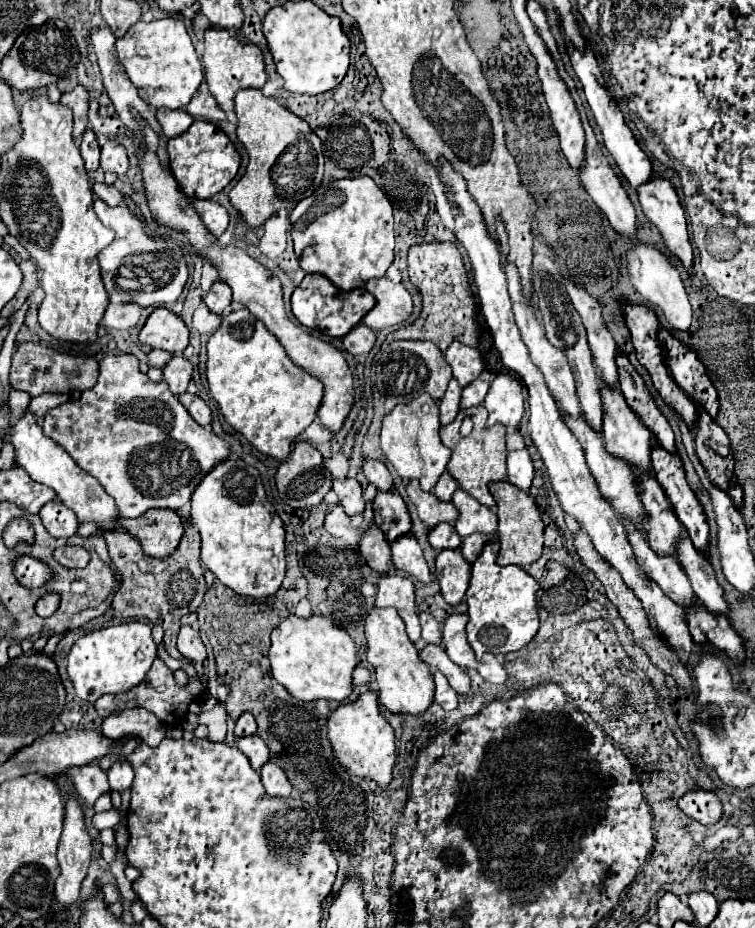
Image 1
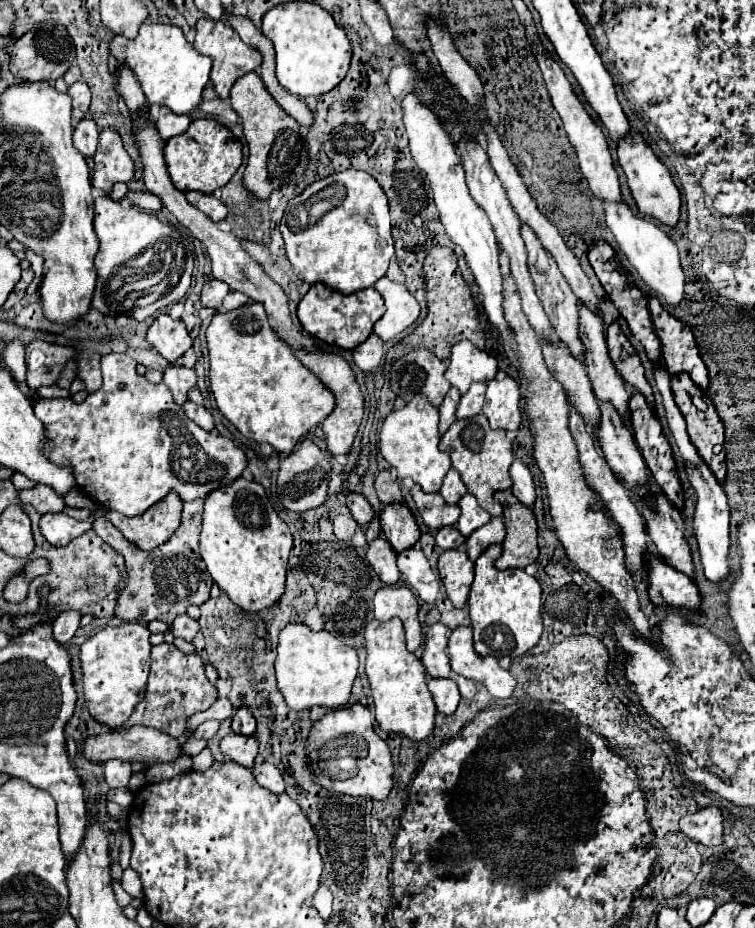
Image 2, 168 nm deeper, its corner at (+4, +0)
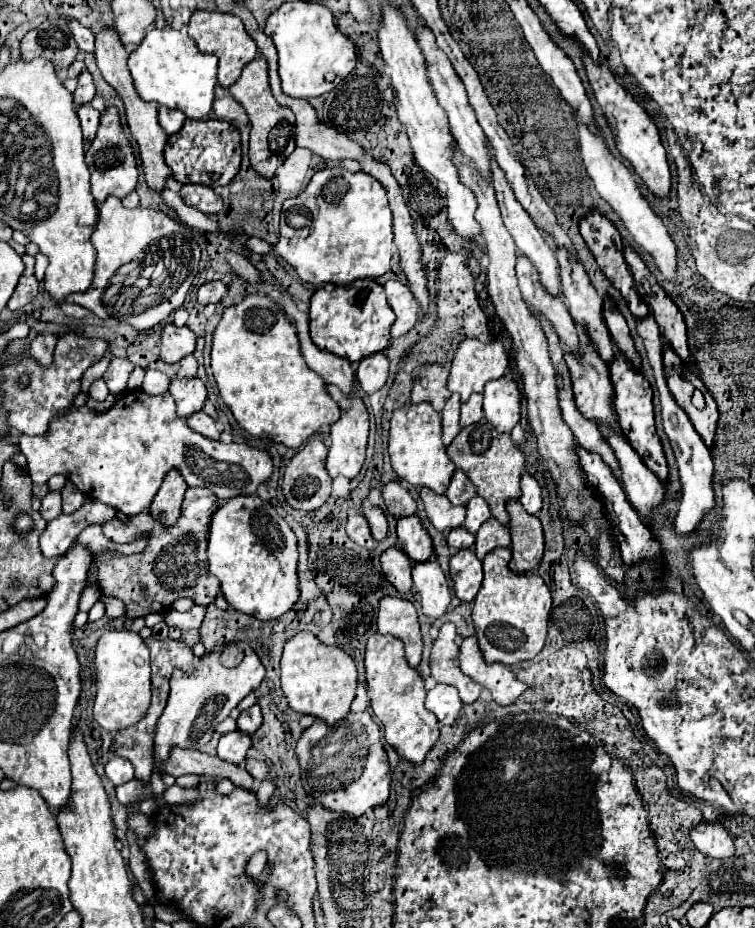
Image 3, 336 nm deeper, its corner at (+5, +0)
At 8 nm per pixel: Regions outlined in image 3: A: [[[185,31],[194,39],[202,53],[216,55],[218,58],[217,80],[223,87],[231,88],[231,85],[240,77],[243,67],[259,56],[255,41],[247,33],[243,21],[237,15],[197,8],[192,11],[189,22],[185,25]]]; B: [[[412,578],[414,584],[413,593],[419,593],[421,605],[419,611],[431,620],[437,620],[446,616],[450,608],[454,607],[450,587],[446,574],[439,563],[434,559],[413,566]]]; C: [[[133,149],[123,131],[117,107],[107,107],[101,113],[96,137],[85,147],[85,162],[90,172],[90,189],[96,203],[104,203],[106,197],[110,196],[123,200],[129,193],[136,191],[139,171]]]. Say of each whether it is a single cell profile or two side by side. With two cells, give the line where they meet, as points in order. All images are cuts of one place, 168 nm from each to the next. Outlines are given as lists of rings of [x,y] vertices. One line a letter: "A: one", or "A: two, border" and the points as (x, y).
A: one
B: one
C: one

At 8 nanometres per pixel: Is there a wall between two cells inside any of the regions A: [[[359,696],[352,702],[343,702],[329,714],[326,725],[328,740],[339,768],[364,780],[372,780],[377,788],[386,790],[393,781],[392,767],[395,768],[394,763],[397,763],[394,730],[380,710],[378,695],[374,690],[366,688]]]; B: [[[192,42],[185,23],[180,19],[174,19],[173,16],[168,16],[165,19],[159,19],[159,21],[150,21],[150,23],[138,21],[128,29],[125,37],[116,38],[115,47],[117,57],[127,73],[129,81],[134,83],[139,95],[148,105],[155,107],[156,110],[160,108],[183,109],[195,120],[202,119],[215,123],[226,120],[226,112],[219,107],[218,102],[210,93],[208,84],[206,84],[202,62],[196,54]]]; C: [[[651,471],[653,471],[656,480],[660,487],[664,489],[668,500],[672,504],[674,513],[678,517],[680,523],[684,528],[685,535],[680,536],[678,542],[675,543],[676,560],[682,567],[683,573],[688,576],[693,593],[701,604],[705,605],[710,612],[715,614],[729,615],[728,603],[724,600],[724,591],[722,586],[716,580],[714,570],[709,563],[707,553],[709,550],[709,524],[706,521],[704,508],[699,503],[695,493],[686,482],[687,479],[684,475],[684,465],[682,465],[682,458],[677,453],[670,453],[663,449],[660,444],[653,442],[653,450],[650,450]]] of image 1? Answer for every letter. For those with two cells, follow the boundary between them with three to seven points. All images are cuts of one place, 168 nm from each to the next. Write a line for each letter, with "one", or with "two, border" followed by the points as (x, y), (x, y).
A: one
B: two, border (204, 80), (199, 84), (185, 105), (185, 109)
C: two, border (685, 534), (693, 545), (706, 555)

